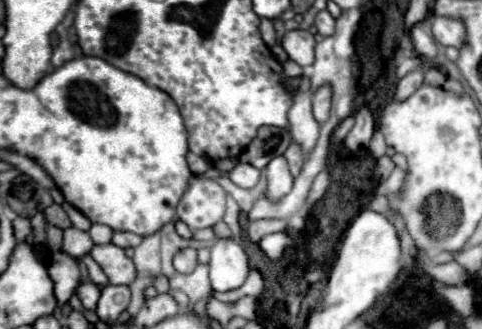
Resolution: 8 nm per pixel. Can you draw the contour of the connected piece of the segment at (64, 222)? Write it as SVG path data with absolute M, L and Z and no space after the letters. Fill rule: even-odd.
M51 205L51 207L47 207L47 209L45 209L45 219L47 219L51 225L57 225L57 227L61 227L61 229L71 227L71 221L69 221L69 217L67 217L67 213L63 211L61 205Z

